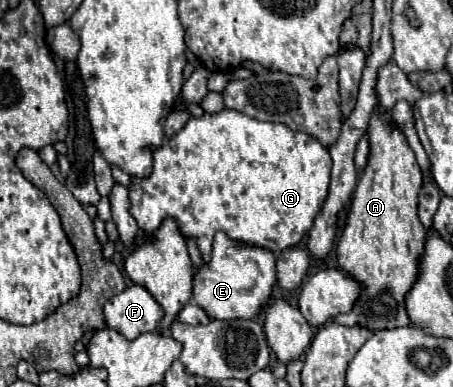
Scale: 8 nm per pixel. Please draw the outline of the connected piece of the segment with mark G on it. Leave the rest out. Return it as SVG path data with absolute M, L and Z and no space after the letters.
M221 110L217 114L203 114L201 118L189 118L187 124L181 128L181 132L177 132L175 136L171 138L165 138L163 144L159 148L151 148L151 156L153 156L153 170L147 178L135 178L131 176L131 186L127 186L129 190L129 212L131 216L135 218L135 222L139 224L139 228L153 236L161 222L165 218L173 218L177 222L177 228L181 232L183 238L193 238L199 246L199 252L203 256L203 262L209 262L211 260L211 246L213 246L213 236L221 230L225 232L231 240L235 242L241 242L241 244L247 244L247 246L261 246L261 248L267 248L271 252L281 252L281 250L287 250L291 246L297 246L303 236L309 232L309 228L313 226L313 220L317 218L317 214L321 212L325 200L327 200L327 194L329 194L329 180L331 180L331 156L327 152L327 148L311 138L309 134L305 132L293 132L287 124L279 124L279 122L263 122L263 120L255 120L239 110Z

